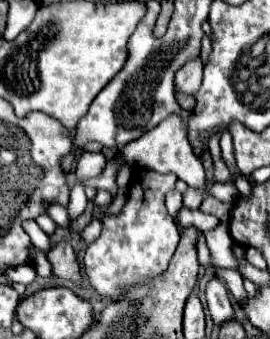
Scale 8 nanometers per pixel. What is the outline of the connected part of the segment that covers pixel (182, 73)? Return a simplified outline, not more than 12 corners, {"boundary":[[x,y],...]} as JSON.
{"boundary":[[200,56],[176,72],[176,88],[194,94],[202,84]]}

